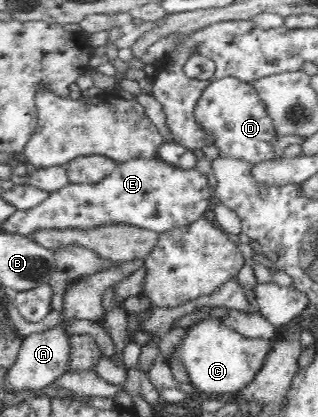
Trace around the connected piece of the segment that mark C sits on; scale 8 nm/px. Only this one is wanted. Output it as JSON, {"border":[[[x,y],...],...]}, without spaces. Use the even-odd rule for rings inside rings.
{"border":[[[208,317],[189,327],[185,339],[171,357],[164,358],[164,362],[171,363],[171,359],[180,361],[189,375],[190,383],[203,391],[204,395],[227,397],[233,391],[247,387],[254,380],[263,367],[270,345],[270,340],[243,337],[237,331],[226,327],[221,318]]]}

